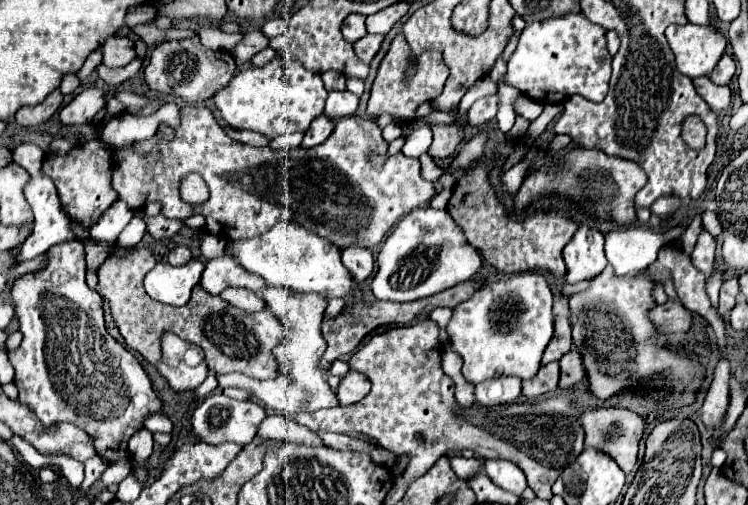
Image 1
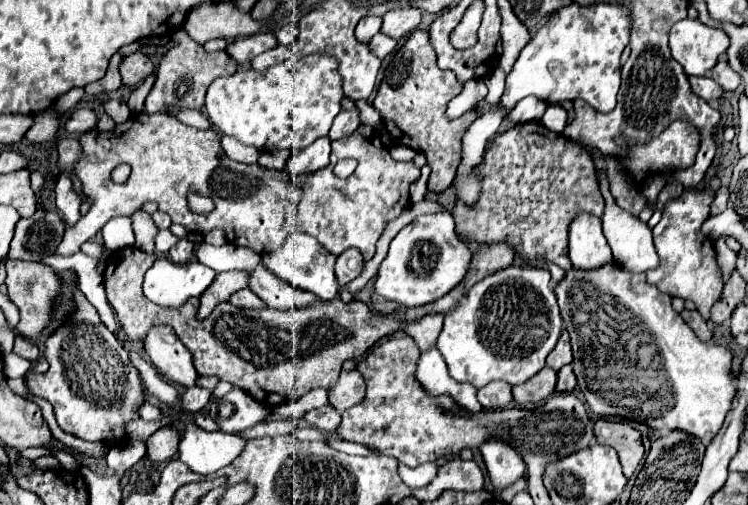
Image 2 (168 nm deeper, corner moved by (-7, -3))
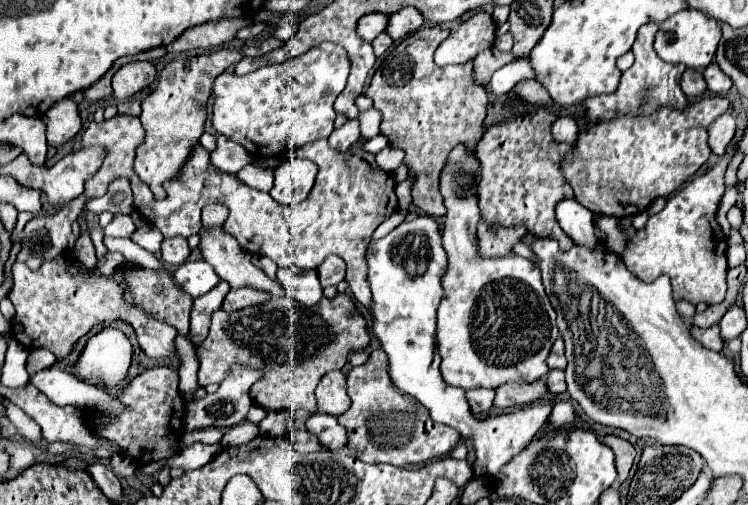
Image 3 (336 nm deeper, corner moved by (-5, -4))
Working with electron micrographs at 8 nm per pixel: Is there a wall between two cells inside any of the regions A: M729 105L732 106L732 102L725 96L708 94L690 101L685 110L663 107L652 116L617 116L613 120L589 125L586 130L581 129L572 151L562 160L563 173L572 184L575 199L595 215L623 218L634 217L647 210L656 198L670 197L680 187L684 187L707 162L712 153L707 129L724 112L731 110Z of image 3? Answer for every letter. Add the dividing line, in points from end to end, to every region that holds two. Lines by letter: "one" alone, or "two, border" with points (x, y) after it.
A: one

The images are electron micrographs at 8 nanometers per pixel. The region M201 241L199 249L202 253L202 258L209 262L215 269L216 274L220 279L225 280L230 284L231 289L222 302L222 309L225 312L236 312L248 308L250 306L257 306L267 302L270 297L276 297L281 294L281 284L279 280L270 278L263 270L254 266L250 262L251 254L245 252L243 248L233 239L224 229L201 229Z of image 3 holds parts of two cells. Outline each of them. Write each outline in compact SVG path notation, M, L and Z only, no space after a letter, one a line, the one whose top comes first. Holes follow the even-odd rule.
M223 228L201 229L200 235L201 241L199 243L199 249L202 253L202 258L213 266L216 274L220 276L220 279L230 284L231 289L254 288L254 290L267 292L270 297L276 297L277 294L281 294L281 290L284 288L281 288L282 285L279 283L279 280L270 278L263 270L254 266L252 262L250 262L251 254L245 252L237 243L237 240L233 239L233 236L225 232Z
M254 288L230 289L222 302L222 309L225 312L236 312L236 310L263 304L269 299L270 295L267 292L254 290Z

